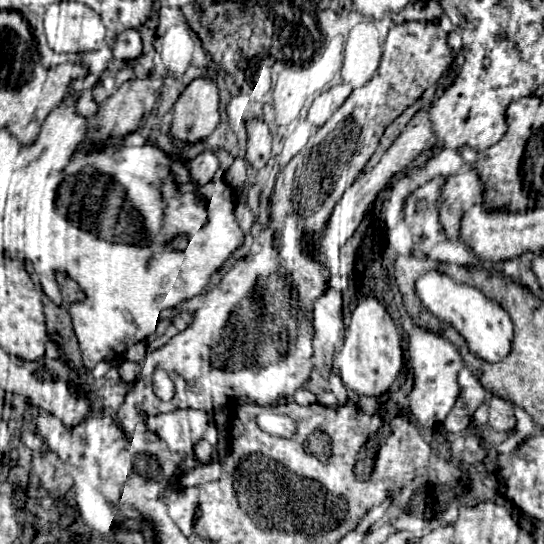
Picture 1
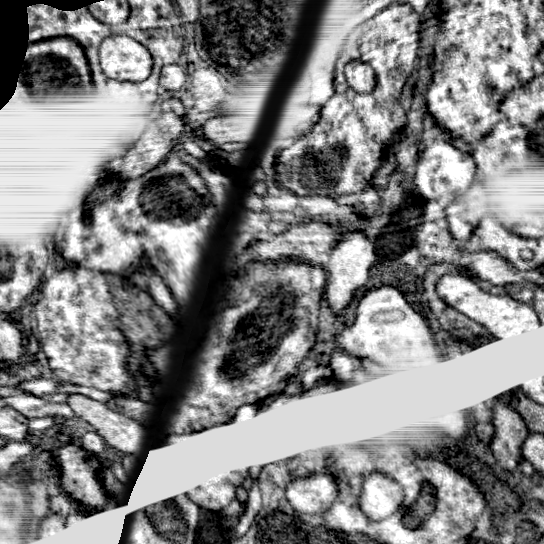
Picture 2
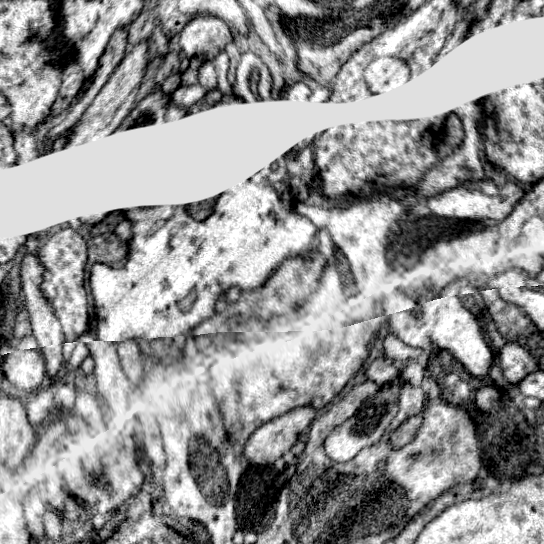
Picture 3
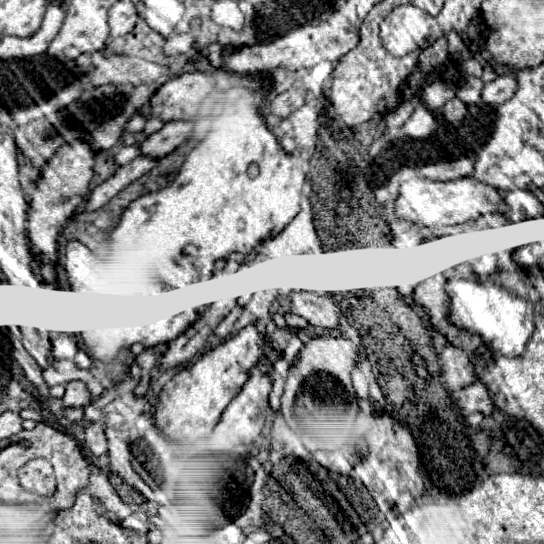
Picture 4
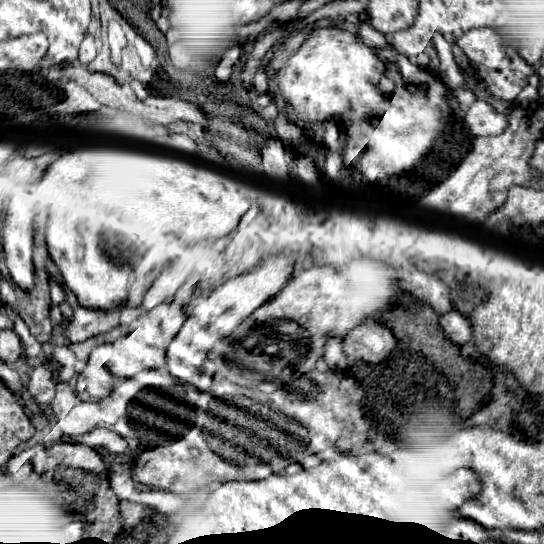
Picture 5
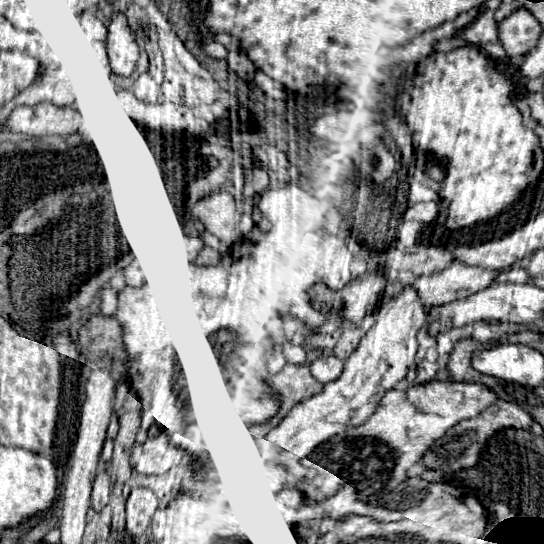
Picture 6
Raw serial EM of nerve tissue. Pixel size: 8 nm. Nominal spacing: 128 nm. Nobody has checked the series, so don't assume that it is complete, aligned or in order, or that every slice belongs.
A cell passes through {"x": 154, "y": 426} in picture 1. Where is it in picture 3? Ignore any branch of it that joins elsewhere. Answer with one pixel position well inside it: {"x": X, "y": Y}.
{"x": 271, "y": 443}

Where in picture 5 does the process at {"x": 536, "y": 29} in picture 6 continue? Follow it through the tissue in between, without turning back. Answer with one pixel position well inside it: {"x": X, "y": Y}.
{"x": 393, "y": 9}

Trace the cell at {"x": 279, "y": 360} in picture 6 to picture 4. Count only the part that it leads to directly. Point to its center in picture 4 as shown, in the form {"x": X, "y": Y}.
{"x": 225, "y": 328}

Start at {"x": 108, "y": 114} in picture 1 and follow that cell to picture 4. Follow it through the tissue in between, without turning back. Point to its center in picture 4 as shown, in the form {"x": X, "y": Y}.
{"x": 64, "y": 184}

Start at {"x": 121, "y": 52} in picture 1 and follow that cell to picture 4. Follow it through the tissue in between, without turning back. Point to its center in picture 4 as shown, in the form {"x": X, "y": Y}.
{"x": 123, "y": 15}

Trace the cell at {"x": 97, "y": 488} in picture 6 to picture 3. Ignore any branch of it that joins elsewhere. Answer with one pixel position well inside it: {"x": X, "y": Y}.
{"x": 130, "y": 355}

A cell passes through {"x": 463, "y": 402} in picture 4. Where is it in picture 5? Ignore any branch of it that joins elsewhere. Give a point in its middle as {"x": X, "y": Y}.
{"x": 457, "y": 327}

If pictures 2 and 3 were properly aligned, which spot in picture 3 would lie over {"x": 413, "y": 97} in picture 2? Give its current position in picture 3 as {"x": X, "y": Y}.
{"x": 452, "y": 143}

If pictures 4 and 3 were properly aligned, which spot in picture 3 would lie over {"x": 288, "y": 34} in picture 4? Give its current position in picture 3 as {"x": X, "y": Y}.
{"x": 286, "y": 44}

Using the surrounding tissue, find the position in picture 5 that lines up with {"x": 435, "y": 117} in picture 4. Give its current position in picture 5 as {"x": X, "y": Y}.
{"x": 379, "y": 147}

